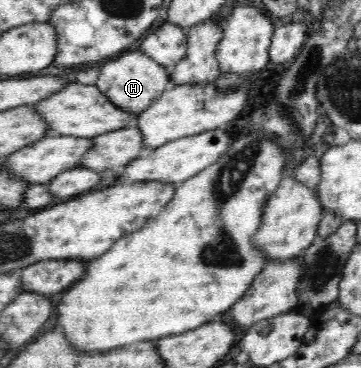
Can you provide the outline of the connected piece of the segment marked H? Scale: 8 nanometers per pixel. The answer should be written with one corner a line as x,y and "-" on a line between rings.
133,51
119,59
109,61
107,65
103,65
97,79
99,91
105,94
113,105
120,107
123,111
130,111
137,117
156,99
161,98
170,85
170,70
157,64
141,51

